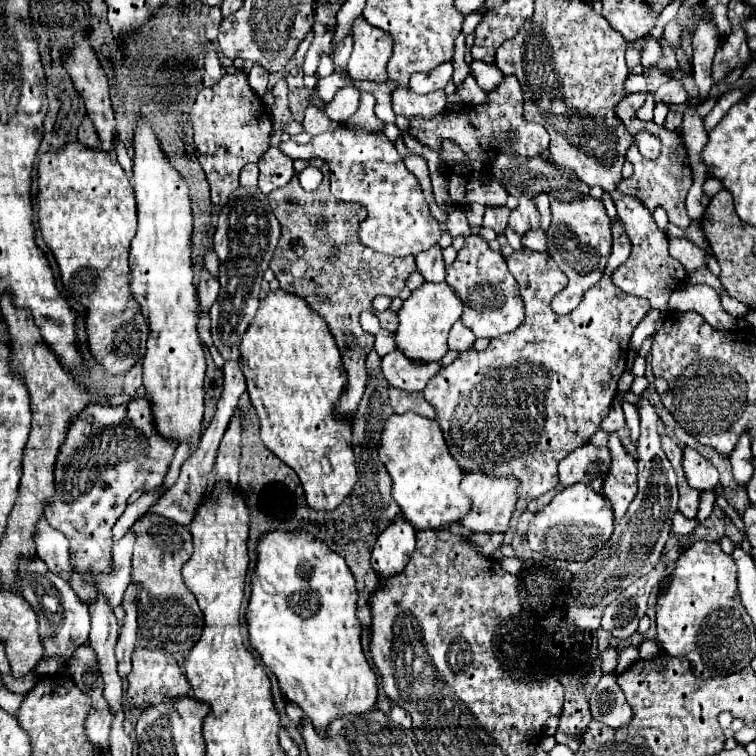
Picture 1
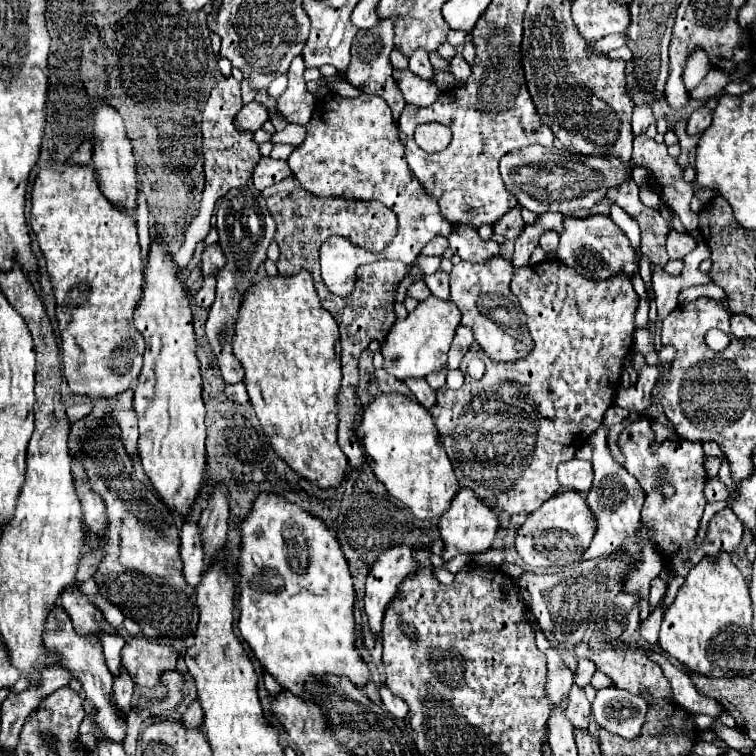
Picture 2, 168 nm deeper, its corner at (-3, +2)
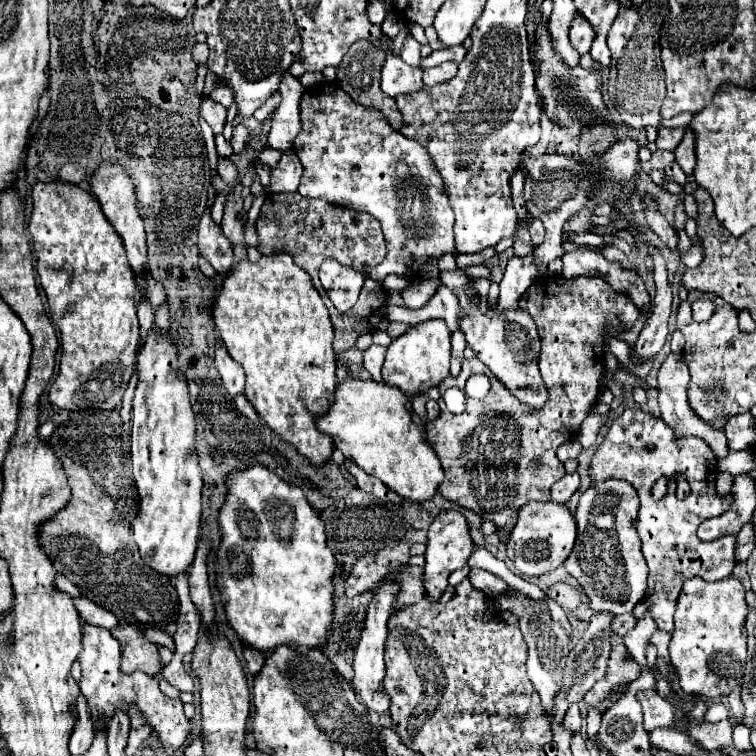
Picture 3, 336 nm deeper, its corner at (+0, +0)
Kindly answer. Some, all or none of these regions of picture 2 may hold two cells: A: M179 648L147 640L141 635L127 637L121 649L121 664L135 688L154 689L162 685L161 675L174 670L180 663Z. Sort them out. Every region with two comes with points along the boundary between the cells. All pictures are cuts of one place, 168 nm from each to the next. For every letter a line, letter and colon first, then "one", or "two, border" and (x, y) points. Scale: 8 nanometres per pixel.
A: one

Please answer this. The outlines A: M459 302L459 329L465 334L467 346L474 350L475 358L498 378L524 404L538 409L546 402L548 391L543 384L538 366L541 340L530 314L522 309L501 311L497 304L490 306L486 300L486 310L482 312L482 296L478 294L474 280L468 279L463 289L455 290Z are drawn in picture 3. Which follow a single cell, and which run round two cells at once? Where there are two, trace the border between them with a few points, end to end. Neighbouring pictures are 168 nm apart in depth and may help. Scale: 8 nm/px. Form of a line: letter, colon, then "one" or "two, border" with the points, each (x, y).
A: one

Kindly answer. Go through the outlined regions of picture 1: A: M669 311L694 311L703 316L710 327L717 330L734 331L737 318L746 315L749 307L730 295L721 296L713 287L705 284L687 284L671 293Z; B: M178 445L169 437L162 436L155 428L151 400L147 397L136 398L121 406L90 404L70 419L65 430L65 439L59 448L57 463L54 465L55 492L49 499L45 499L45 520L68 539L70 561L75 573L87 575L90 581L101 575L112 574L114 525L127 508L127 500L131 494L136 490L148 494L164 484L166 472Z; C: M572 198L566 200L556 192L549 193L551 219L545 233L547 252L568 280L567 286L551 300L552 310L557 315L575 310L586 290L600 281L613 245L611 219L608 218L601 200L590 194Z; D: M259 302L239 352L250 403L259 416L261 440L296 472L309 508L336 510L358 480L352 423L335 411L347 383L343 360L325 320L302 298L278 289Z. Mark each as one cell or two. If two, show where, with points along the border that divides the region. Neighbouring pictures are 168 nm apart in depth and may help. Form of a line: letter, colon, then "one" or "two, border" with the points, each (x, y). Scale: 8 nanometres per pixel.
A: two, border (721, 296), (721, 306), (736, 318)
B: one
C: one
D: one

